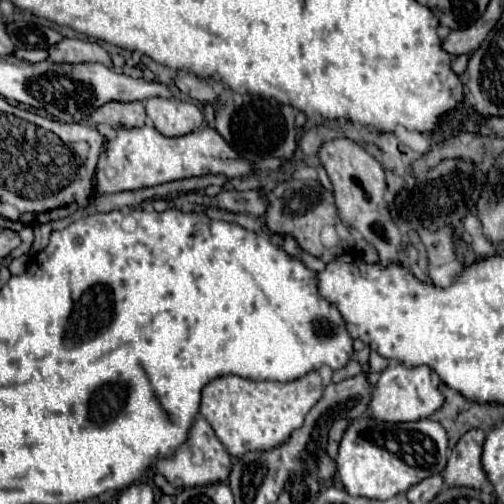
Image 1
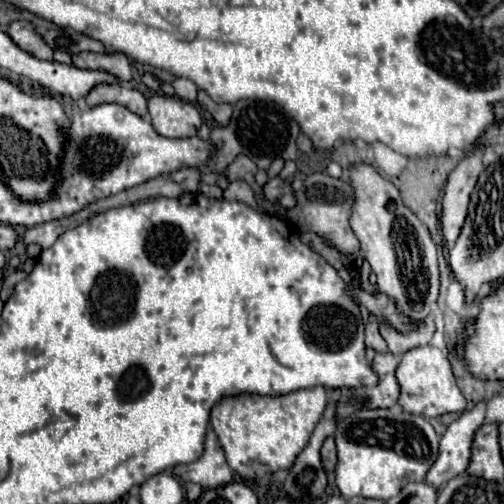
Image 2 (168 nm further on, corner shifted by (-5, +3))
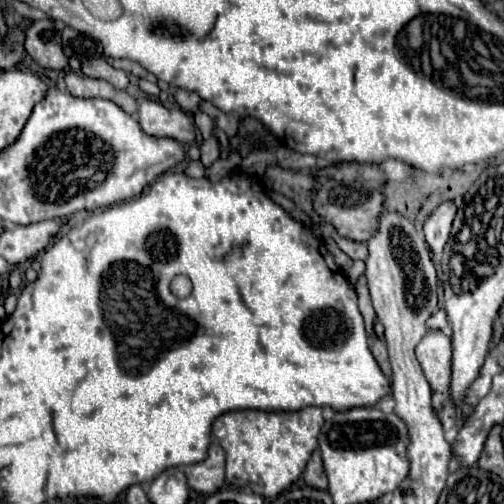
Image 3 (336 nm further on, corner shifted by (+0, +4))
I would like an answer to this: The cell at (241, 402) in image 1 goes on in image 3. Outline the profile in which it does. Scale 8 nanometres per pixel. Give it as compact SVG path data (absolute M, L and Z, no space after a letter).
M309 406L299 412L237 410L219 416L213 422L213 434L227 456L227 482L233 488L253 490L265 498L279 496L301 476L317 448L321 426L323 414L319 406Z

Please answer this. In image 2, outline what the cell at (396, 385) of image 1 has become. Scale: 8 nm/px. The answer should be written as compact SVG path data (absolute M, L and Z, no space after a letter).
M432 345L416 347L416 349L410 349L408 353L404 353L402 361L396 367L396 379L398 379L398 385L400 385L398 405L406 413L424 415L424 417L430 419L430 417L438 417L438 415L444 415L444 413L466 409L466 399L462 397L460 389L456 387L448 357Z

